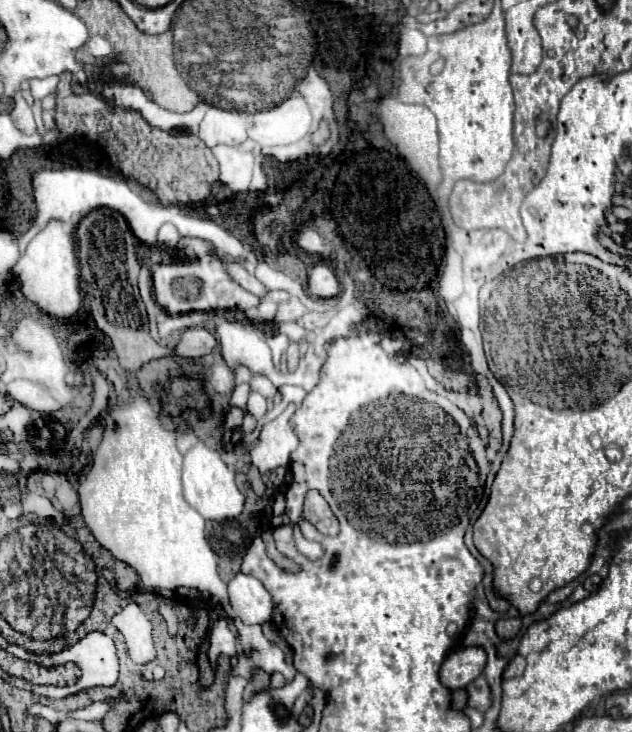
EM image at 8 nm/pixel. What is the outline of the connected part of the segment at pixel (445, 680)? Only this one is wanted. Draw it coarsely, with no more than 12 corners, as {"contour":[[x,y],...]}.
{"contour":[[480,646],[452,650],[440,668],[442,684],[466,688],[484,672]]}

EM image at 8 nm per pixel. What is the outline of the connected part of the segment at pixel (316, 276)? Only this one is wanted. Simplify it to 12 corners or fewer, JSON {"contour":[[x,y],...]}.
{"contour":[[328,264],[310,270],[310,292],[332,298],[340,282]]}

